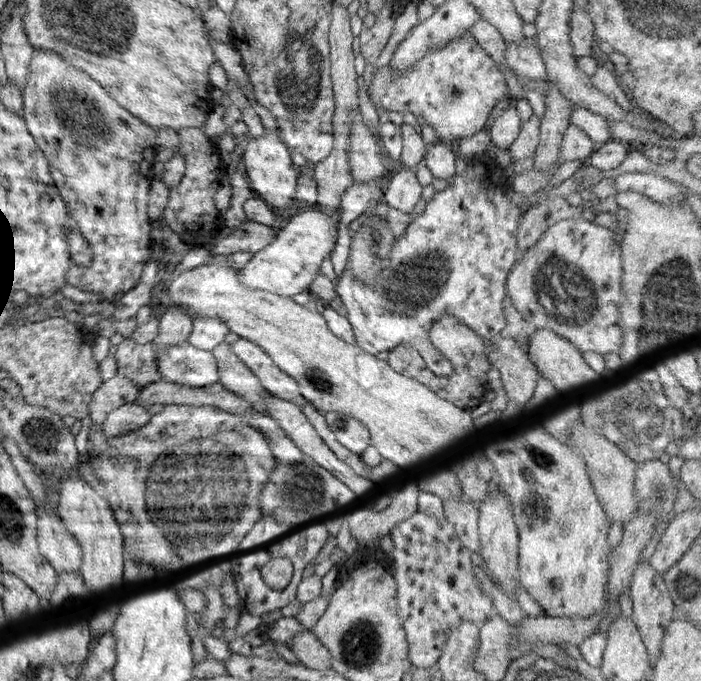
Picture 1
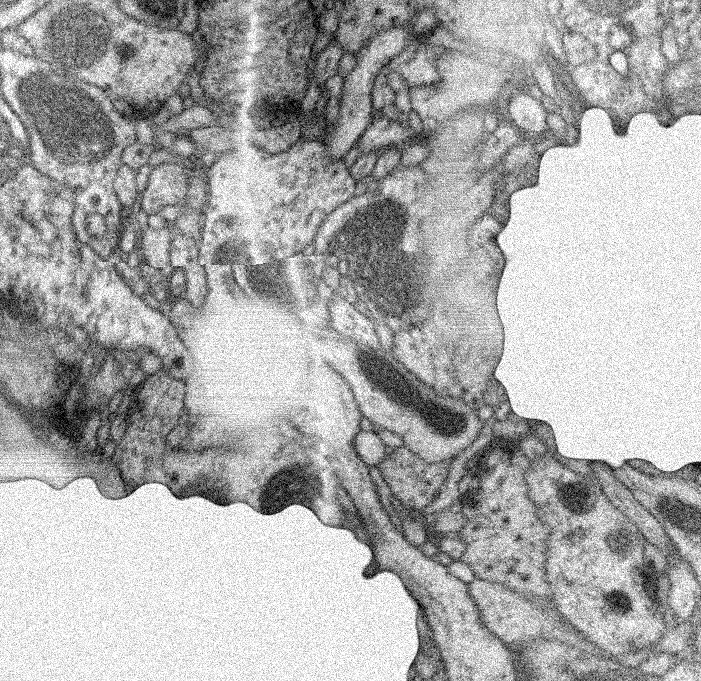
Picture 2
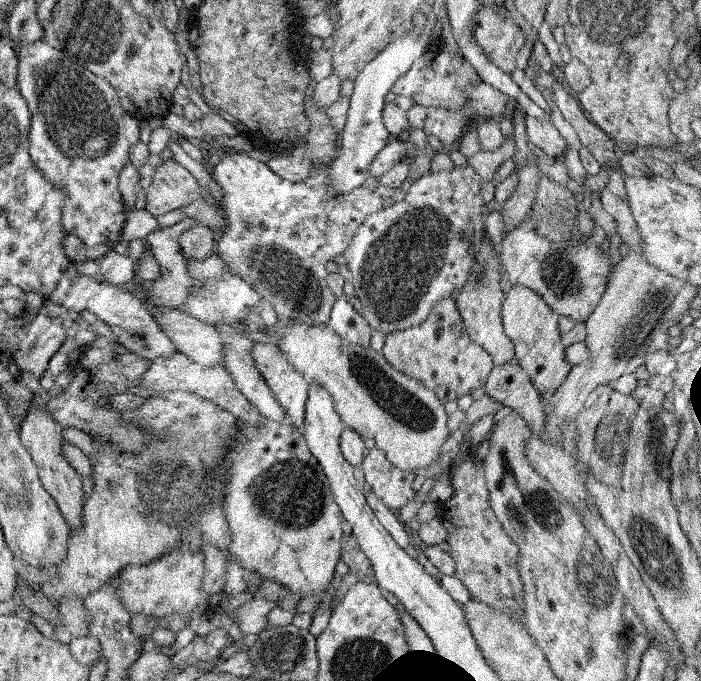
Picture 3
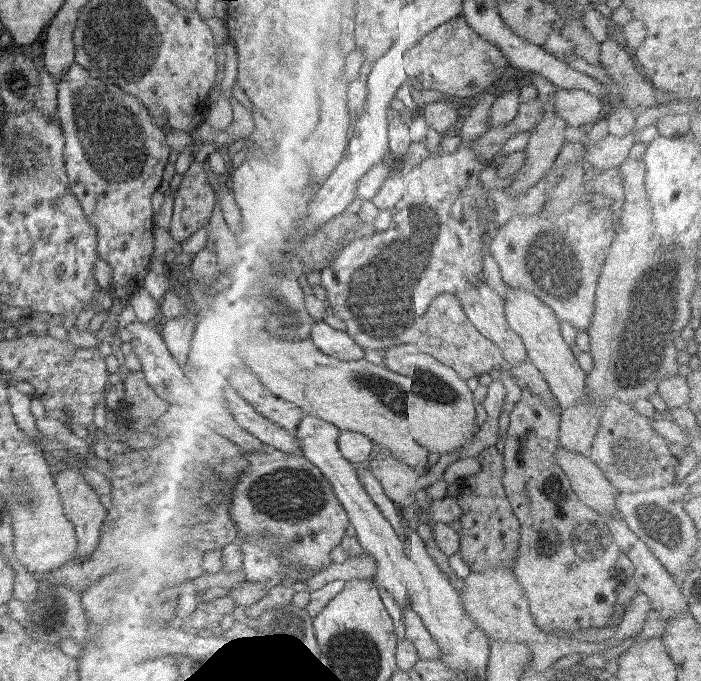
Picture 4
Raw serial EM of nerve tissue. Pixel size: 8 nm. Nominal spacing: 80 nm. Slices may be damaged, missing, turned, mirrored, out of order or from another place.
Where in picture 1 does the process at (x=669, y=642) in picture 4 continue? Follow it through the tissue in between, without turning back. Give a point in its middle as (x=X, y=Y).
(x=689, y=664)

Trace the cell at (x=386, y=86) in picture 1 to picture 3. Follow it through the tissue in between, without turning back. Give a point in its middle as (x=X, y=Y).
(x=437, y=79)

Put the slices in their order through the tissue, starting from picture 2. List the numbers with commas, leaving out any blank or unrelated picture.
2, 3, 4, 1

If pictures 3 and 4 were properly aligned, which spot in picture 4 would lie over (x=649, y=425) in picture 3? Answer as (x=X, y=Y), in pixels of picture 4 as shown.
(x=669, y=451)

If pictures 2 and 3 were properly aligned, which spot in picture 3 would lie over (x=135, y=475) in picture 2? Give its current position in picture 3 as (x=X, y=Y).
(x=80, y=428)

